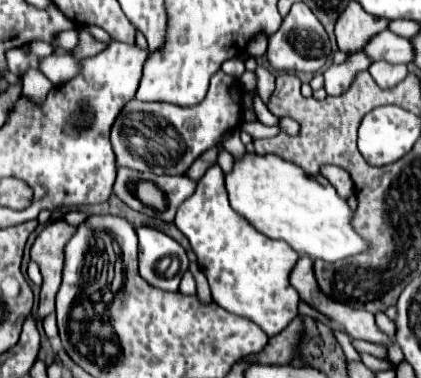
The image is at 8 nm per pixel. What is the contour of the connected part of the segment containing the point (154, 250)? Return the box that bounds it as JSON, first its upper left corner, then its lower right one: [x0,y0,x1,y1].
[137,227,189,291]

